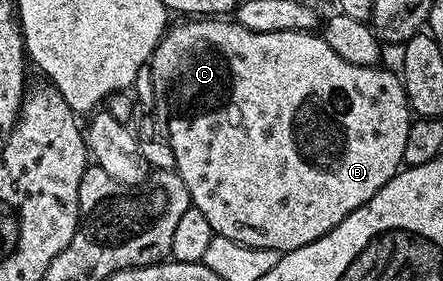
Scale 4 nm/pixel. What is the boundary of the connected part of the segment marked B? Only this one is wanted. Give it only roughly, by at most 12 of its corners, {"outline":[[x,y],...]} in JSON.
{"outline":[[173,24],[234,57],[166,134],[217,237],[286,254],[399,173],[414,114],[312,31]]}

